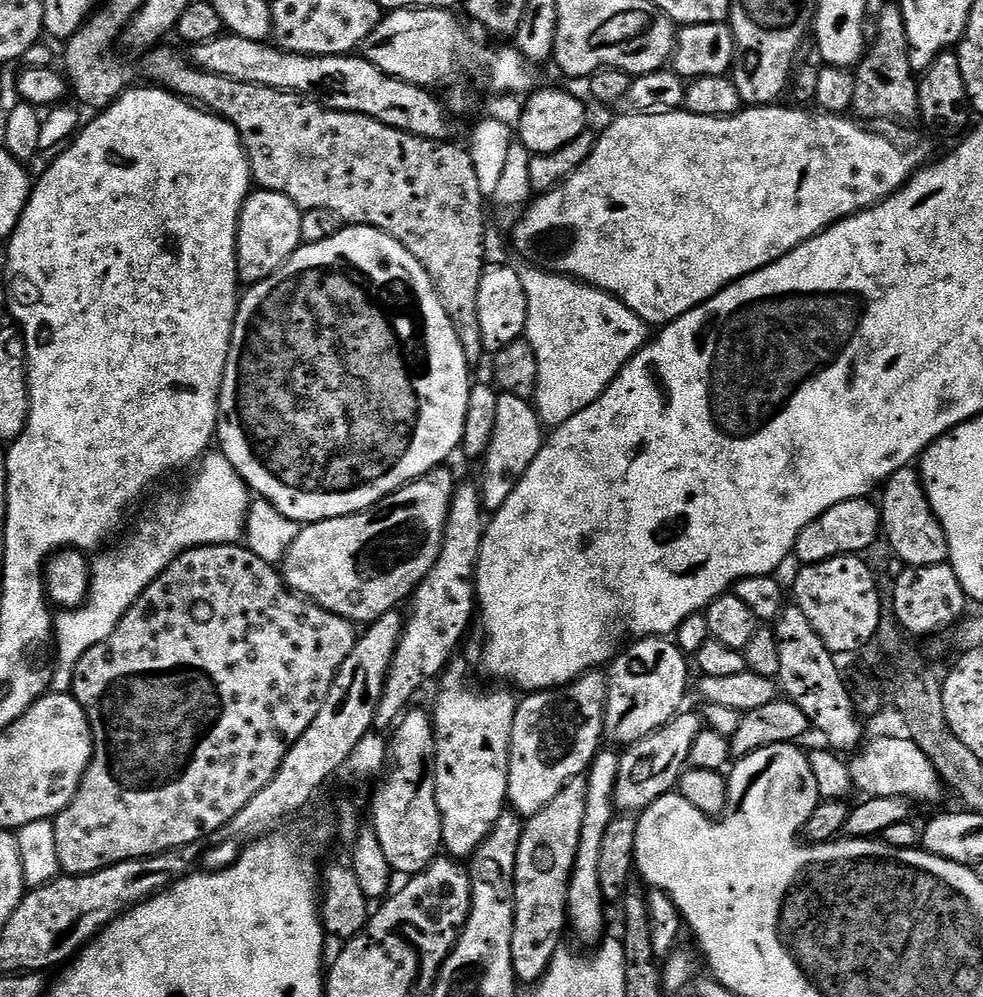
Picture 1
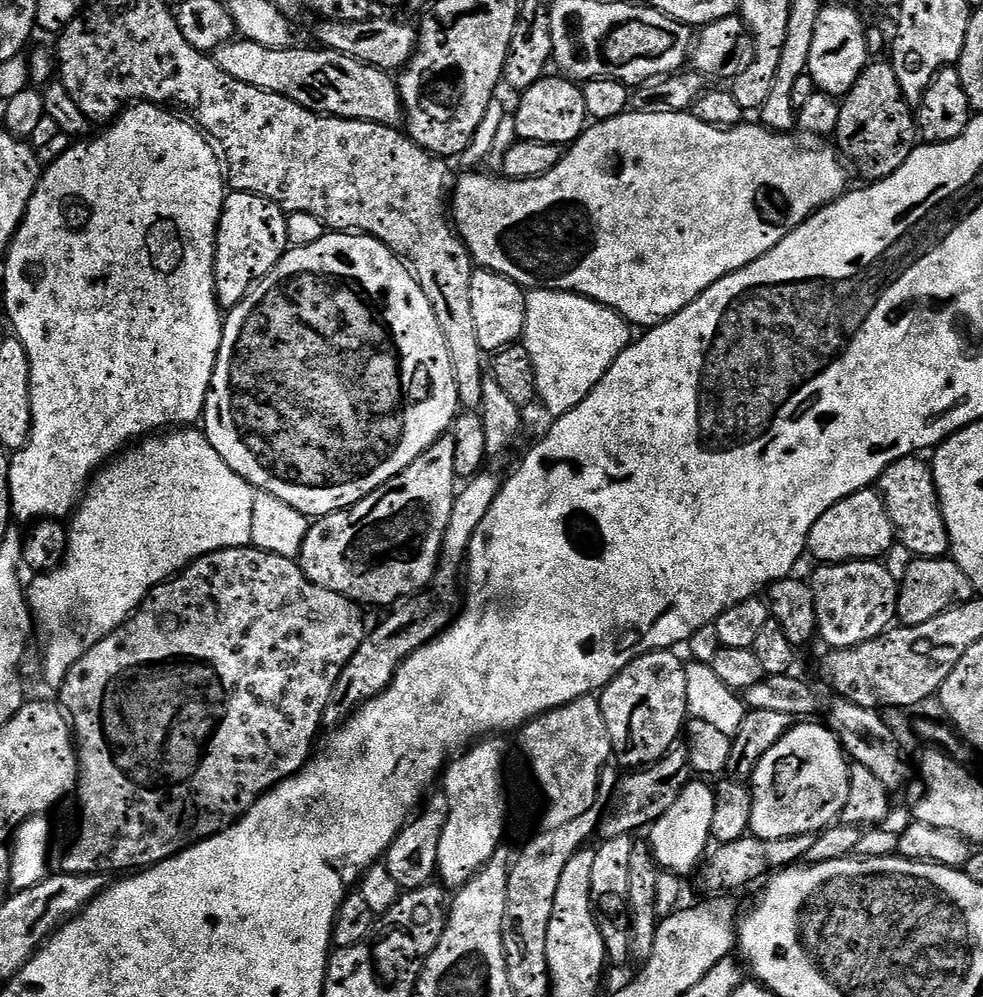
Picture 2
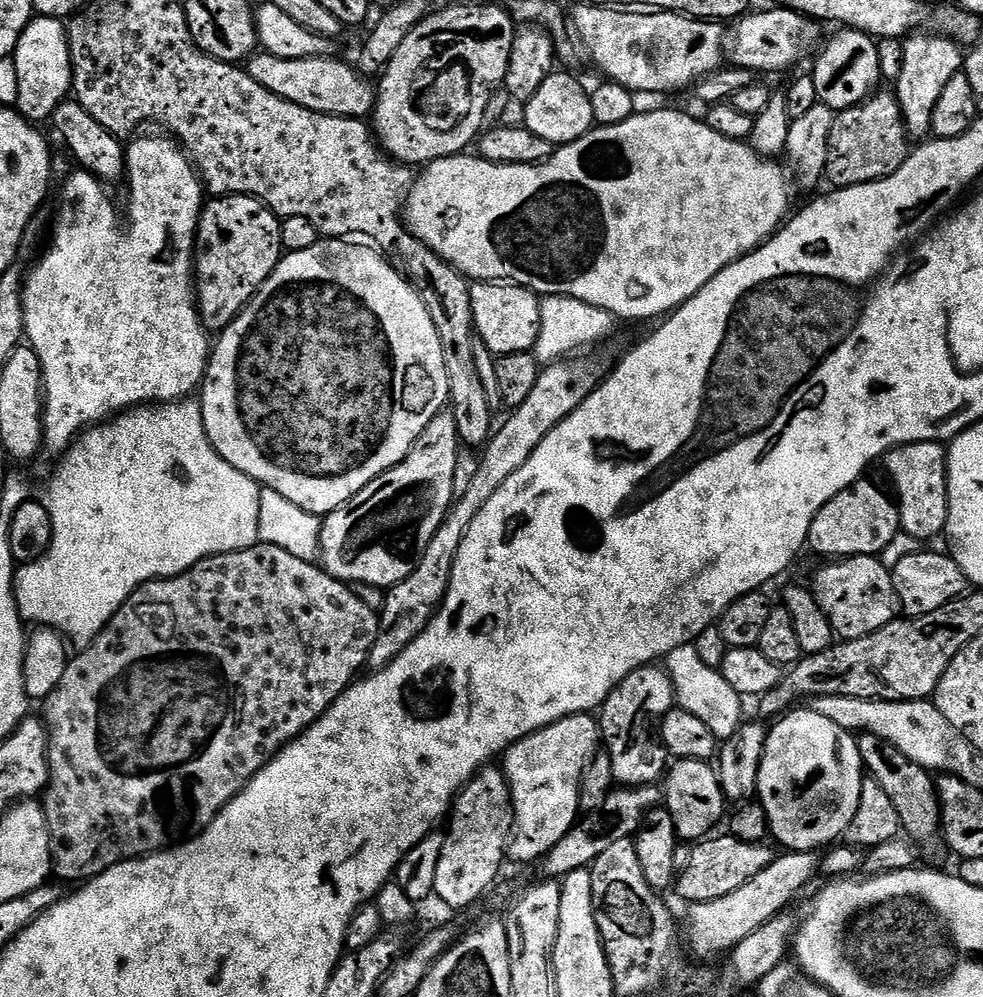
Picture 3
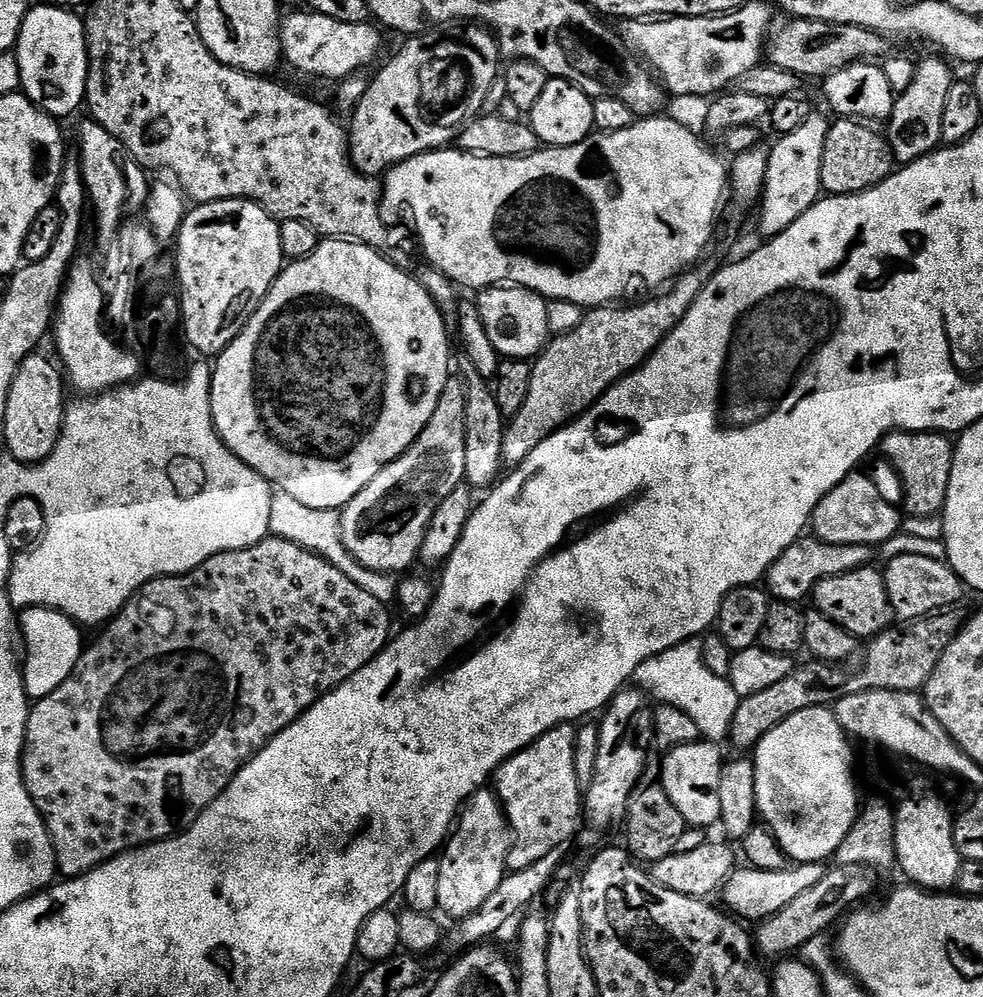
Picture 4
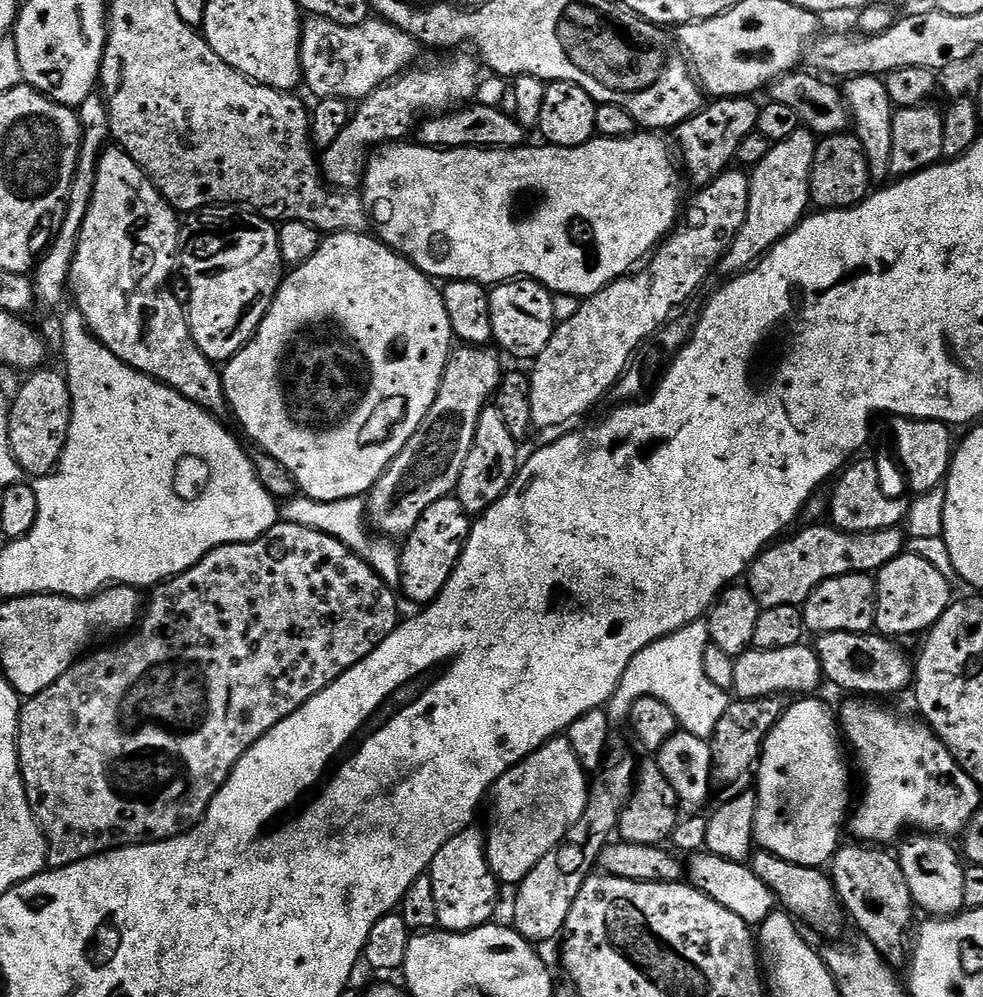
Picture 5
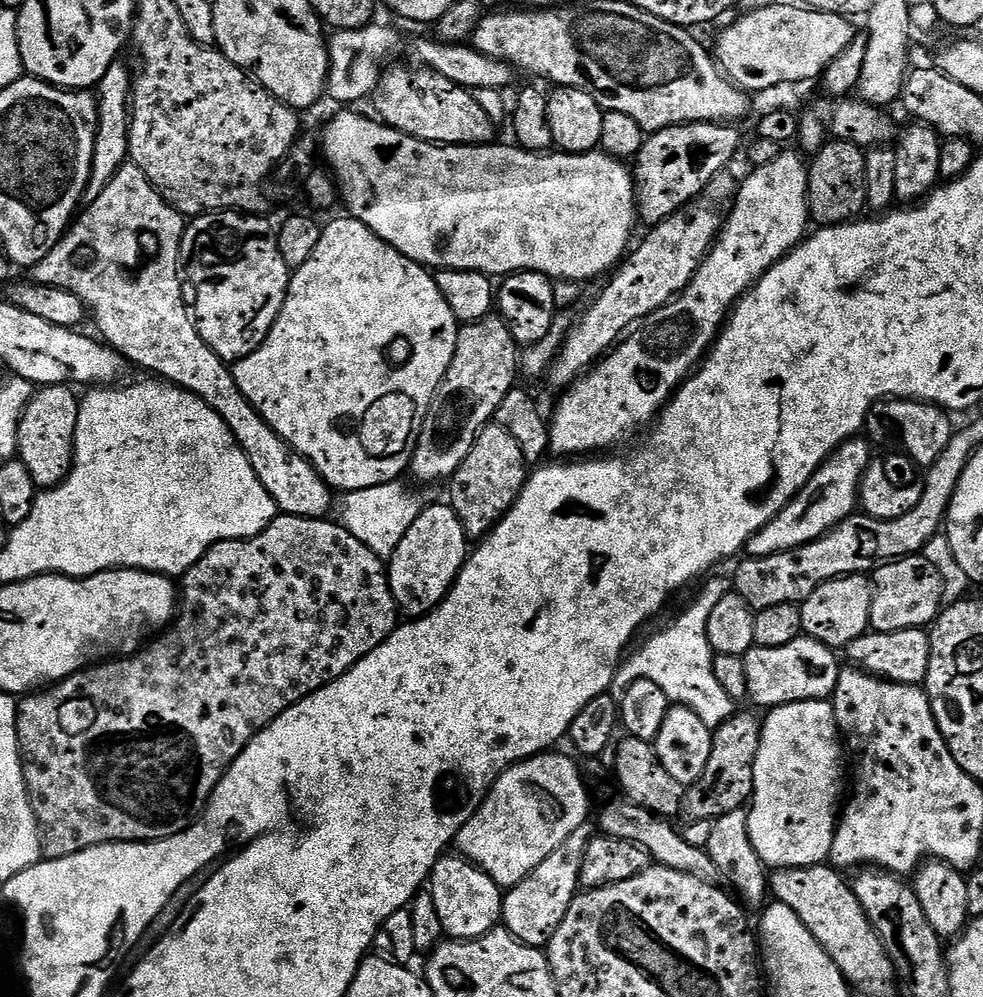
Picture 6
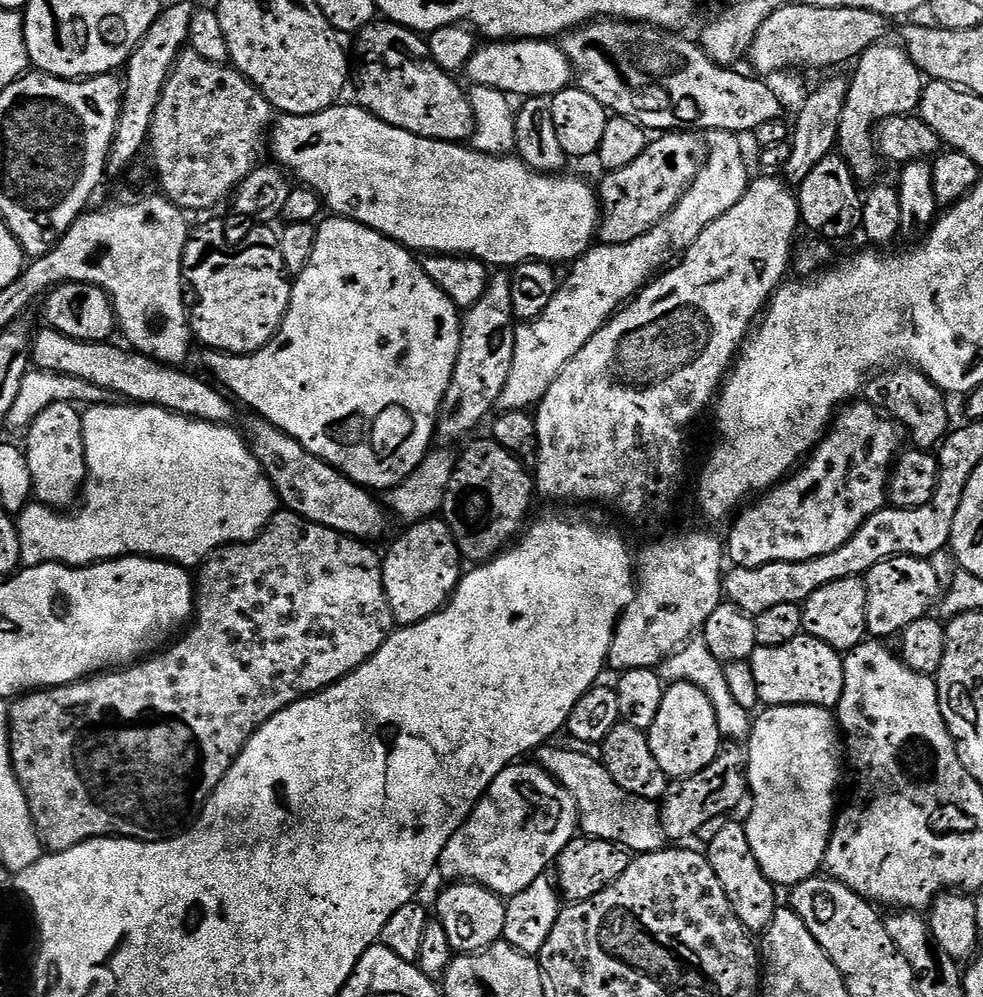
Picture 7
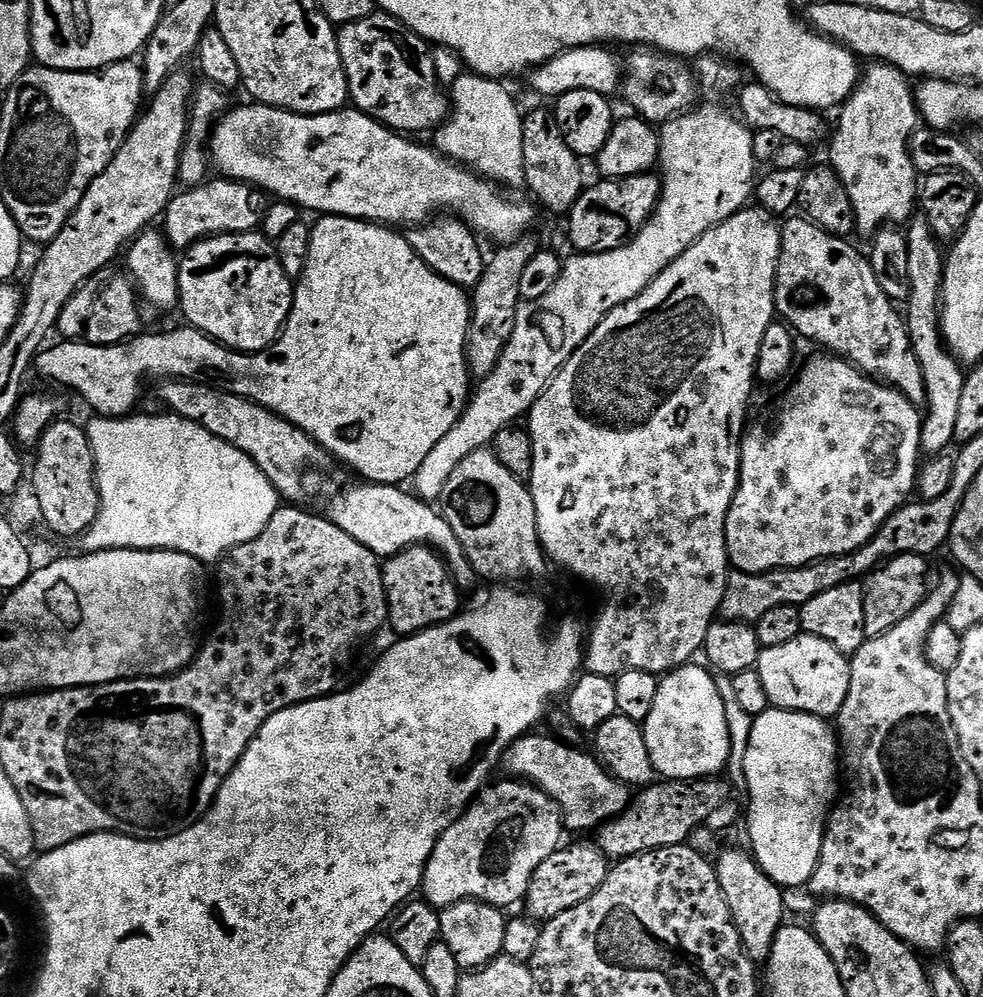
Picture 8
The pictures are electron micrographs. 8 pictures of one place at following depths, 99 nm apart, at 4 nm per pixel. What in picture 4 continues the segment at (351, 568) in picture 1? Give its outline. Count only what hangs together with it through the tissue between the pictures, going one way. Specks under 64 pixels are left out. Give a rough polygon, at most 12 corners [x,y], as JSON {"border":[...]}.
{"border":[[444,387],[418,438],[340,512],[340,542],[404,574],[465,483],[466,398]]}

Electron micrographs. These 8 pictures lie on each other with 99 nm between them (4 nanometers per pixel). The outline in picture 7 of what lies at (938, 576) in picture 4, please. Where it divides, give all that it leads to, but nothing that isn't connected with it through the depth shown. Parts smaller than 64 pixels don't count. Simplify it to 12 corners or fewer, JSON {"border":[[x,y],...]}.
{"border":[[891,556],[862,579],[868,636],[899,637],[942,596],[931,559]]}

